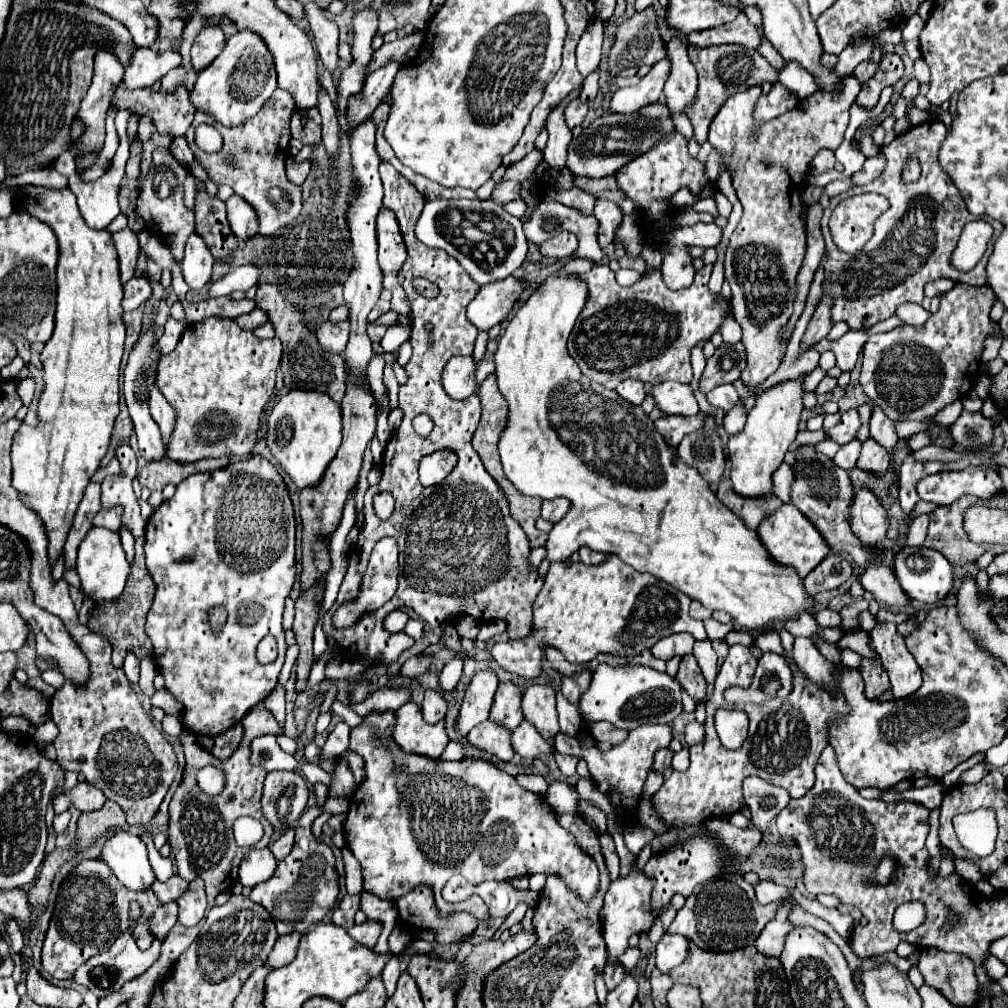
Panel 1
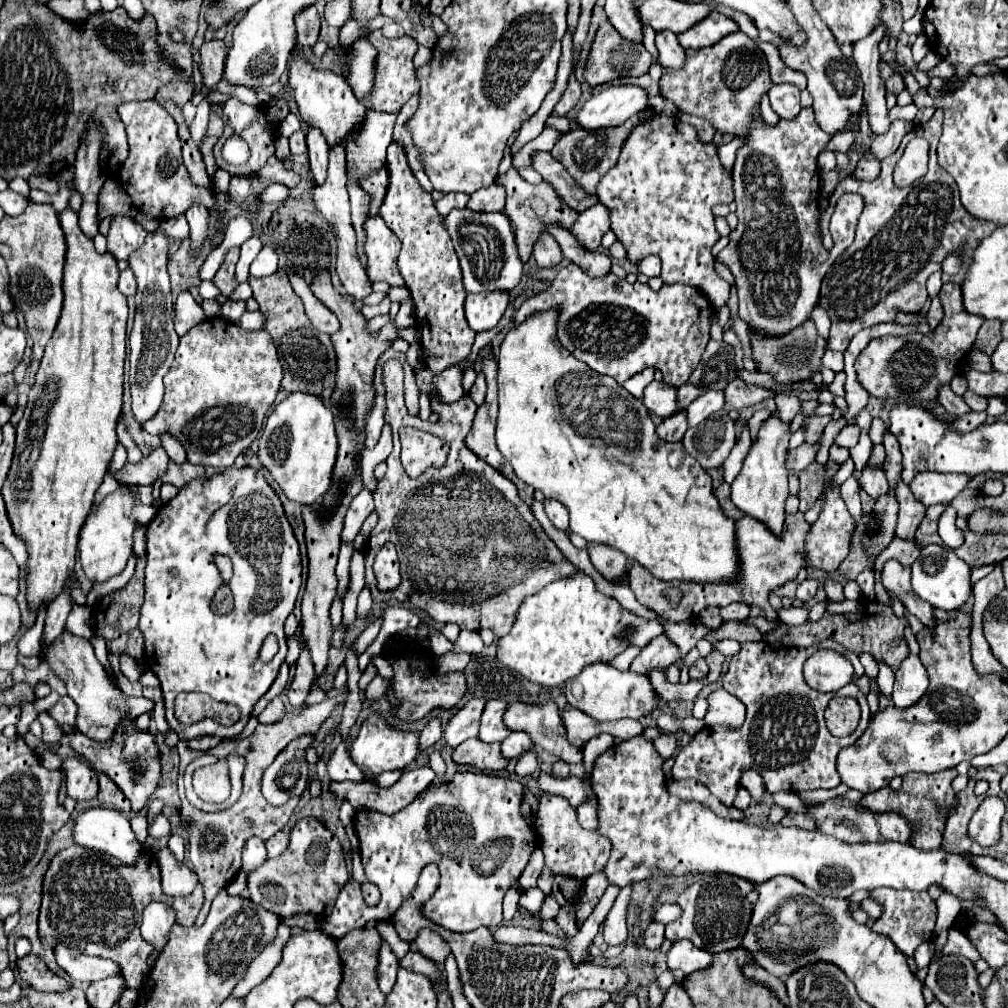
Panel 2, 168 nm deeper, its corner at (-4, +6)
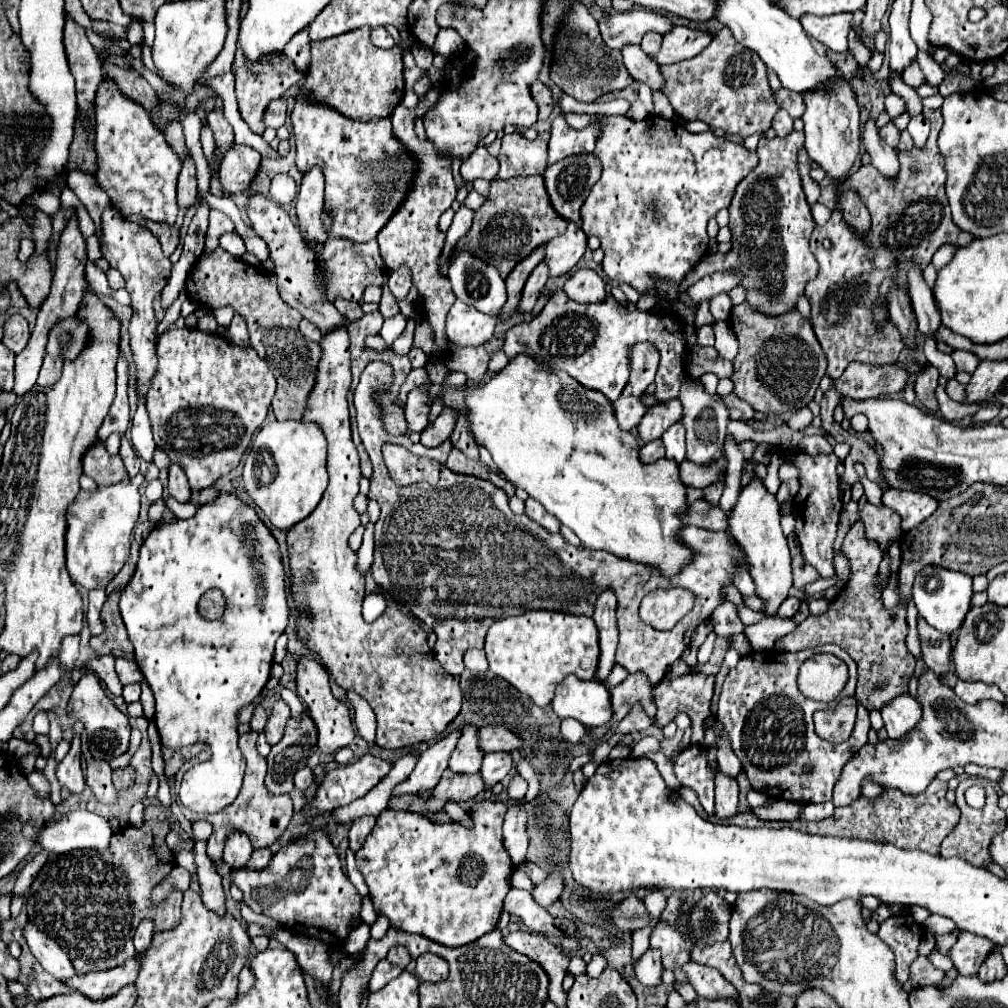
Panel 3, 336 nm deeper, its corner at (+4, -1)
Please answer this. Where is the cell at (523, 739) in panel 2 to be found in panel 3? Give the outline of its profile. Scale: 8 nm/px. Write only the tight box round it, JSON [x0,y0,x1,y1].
[481,751,513,789]

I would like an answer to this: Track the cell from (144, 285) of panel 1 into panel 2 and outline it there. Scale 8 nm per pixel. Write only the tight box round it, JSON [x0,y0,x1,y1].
[119,268,137,296]

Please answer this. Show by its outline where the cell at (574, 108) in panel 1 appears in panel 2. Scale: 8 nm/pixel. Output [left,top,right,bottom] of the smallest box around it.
[553,76,581,116]

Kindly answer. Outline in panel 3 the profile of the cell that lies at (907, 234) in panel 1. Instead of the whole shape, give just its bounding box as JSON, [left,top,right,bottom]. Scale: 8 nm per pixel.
[805,109,977,379]

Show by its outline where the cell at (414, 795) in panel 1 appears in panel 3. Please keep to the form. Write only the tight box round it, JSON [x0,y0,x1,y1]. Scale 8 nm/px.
[355,801,513,947]

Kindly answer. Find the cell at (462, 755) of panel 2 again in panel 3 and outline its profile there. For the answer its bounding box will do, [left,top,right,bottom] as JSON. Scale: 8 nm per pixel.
[427,771,483,811]

